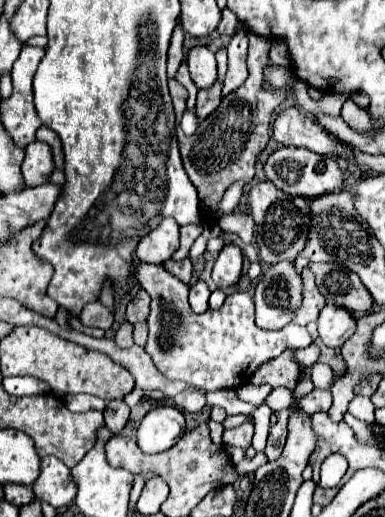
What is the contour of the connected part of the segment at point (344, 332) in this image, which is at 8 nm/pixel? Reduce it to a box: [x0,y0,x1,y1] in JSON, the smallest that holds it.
[318,303,356,349]

